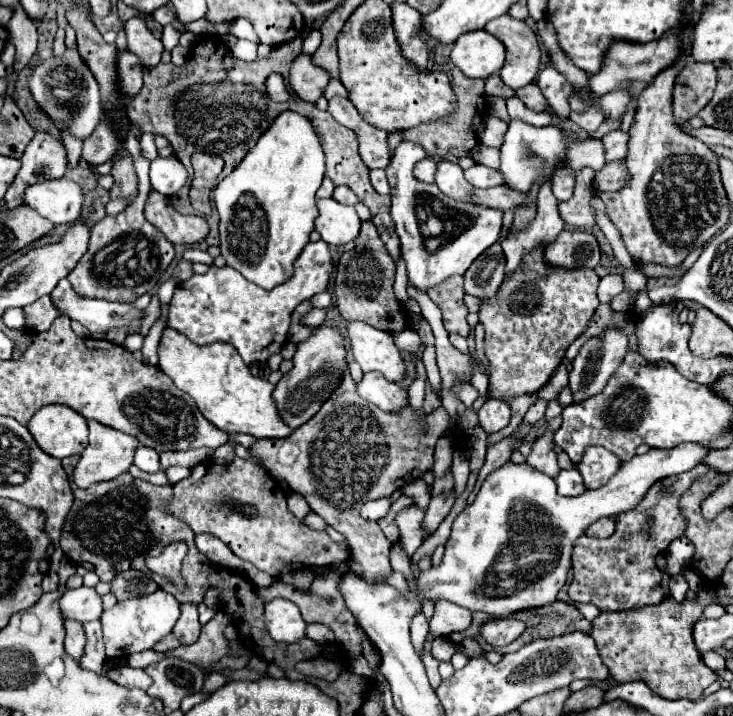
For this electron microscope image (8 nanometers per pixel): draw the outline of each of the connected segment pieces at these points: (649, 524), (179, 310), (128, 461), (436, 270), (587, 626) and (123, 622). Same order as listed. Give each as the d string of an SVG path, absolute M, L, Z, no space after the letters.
M698 465L692 471L684 473L684 475L674 475L674 477L666 477L660 483L654 483L646 497L642 499L642 503L628 513L618 515L618 529L612 537L608 539L592 539L582 535L580 539L576 539L574 547L572 547L572 581L568 585L568 597L572 601L578 603L592 603L596 605L602 613L604 611L630 611L636 607L644 607L644 605L654 605L660 603L668 597L668 575L660 571L660 563L666 563L664 559L664 551L666 547L684 533L686 529L686 521L678 511L678 499L682 497L682 493L688 491L688 487L692 485L692 481L696 477L700 477L702 473L708 473L712 469Z
M308 243L302 255L294 263L294 275L286 283L264 291L258 285L246 281L232 267L210 267L204 275L192 275L180 283L170 301L168 327L178 329L196 345L208 345L208 341L226 341L236 347L246 365L264 367L270 355L280 353L288 339L290 315L306 299L316 293L324 293L334 273L334 261L328 243Z
M88 421L88 427L90 427L90 437L88 437L88 447L84 449L76 469L74 469L74 483L80 487L80 489L86 489L90 487L92 483L100 483L100 481L110 481L114 477L118 477L120 473L126 473L128 467L132 465L134 461L134 451L136 447L140 445L136 437L132 435L126 435L126 433L120 433L112 427L106 427L102 423L96 423L96 421Z
M402 141L396 147L390 167L386 169L392 187L392 219L396 223L396 233L402 241L402 257L408 267L410 281L426 291L432 285L452 277L464 275L472 261L490 245L494 245L502 231L502 211L488 209L464 201L448 199L436 185L420 183L412 169L426 157L426 151L412 143Z
M562 601L532 609L532 611L520 611L514 617L528 625L528 637L516 639L512 643L512 649L504 649L504 653L518 651L522 643L530 643L532 639L558 637L558 635L566 635L566 633L574 633L574 631L590 635L590 631L592 631L592 623L588 619L584 619L576 607L562 603Z
M158 589L156 593L146 595L146 597L118 601L112 609L106 609L100 617L102 631L104 631L106 657L122 659L124 655L152 649L154 643L158 643L162 637L166 637L170 633L170 629L176 625L178 617L180 617L180 603L162 589Z

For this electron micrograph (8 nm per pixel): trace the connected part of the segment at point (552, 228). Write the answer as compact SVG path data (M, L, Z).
M542 183L538 193L538 211L536 217L522 229L508 229L500 239L500 245L506 255L506 275L518 269L522 257L540 243L550 245L558 233L564 229L564 221L556 211L558 199L552 193L552 183Z

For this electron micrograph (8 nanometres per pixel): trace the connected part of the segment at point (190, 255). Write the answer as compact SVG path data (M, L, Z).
M188 249L184 253L184 259L198 261L198 263L204 263L204 265L212 265L212 257L206 251L200 251L200 249Z

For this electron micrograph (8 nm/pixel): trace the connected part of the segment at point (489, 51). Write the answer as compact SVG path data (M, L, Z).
M488 31L460 35L450 61L470 79L488 79L504 65L504 45Z

